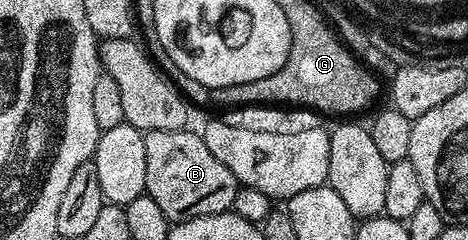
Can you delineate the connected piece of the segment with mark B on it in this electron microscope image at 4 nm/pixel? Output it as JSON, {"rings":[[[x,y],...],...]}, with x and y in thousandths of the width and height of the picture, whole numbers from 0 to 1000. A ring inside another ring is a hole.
{"rings":[[[410,538],[391,542],[321,542],[310,558],[310,613],[314,617],[314,750],[310,804],[340,850],[348,900],[365,933],[404,925],[410,908],[432,908],[453,892],[479,892],[496,879],[502,800],[511,771],[506,738],[474,683],[442,617],[436,571],[427,554],[410,558]]]}

